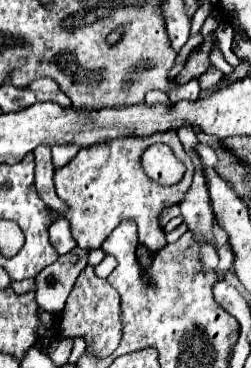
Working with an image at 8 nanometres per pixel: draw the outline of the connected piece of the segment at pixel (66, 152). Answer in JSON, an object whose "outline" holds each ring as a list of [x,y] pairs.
{"outline":[[[68,143],[68,147],[52,147],[52,157],[54,157],[54,167],[66,165],[68,159],[72,159],[80,149],[72,147],[72,143]]]}

